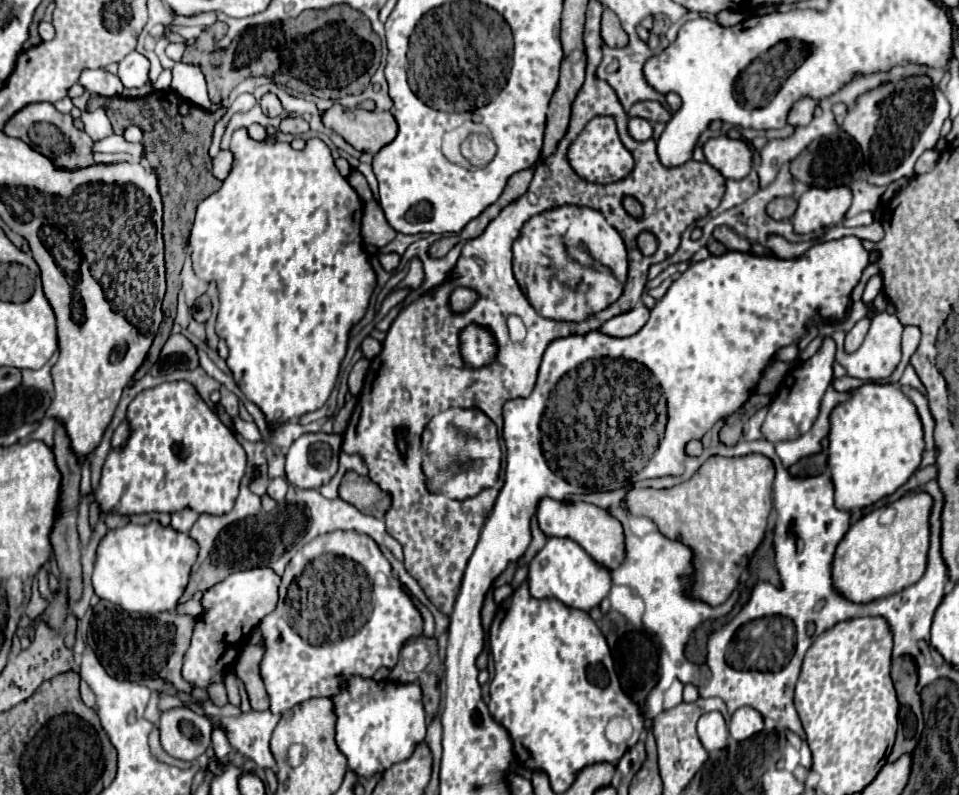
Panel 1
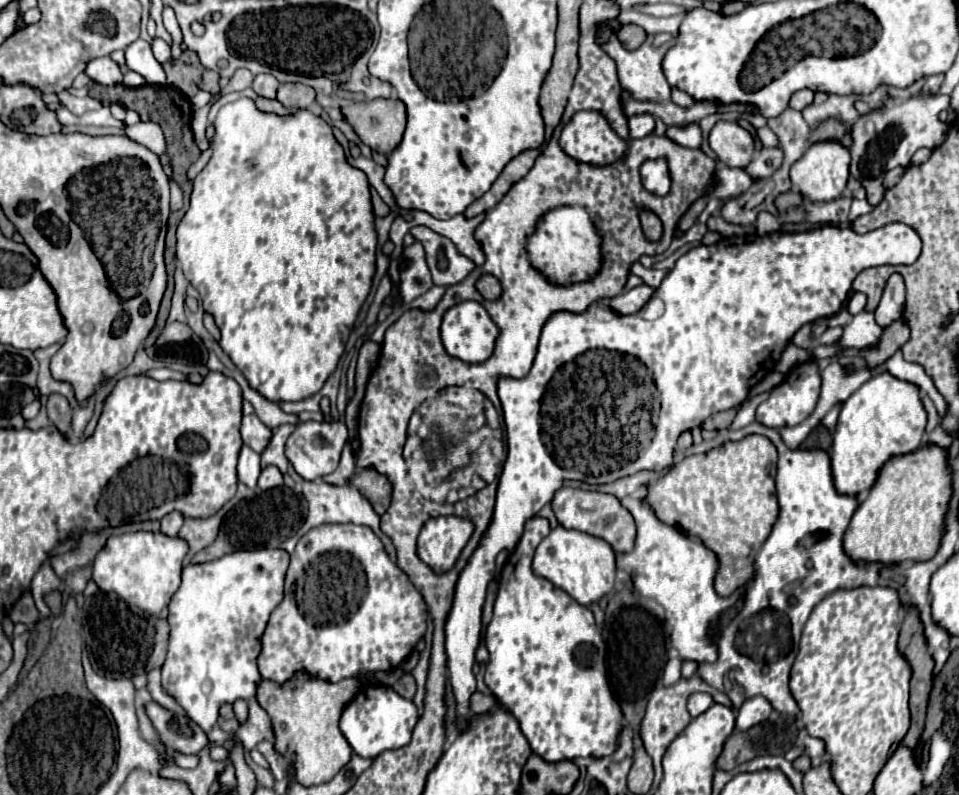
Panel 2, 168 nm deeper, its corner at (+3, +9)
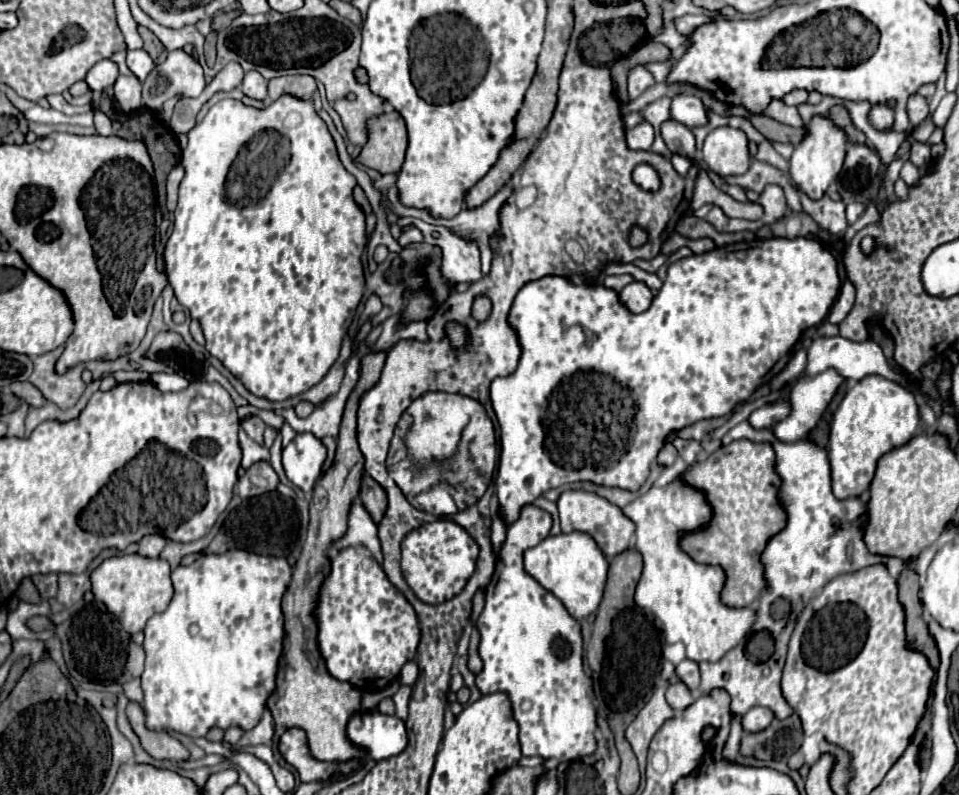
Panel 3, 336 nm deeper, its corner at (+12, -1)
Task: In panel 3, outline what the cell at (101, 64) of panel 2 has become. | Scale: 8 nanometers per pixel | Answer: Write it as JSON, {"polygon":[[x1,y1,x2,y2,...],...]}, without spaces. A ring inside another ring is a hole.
{"polygon":[[112,60,96,62,86,74,86,82,92,90,106,90,116,82,116,78,118,78,118,64]]}

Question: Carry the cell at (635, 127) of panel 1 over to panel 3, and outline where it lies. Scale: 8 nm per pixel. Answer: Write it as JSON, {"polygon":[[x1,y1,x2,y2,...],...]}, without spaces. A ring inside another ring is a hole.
{"polygon":[[642,120,638,126,626,130,626,142,630,150,650,150,654,142,654,128,650,122]]}

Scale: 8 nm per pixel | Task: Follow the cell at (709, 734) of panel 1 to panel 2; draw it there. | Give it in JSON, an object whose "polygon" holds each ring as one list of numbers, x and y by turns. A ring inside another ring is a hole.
{"polygon":[[693,694,693,696,689,698,689,704,687,704,691,718,701,716,701,714,707,712,711,706,713,706,713,698,711,698,709,694]]}

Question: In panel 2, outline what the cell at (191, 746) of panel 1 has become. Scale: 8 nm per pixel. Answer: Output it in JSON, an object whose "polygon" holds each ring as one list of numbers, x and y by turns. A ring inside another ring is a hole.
{"polygon":[[157,702,147,704,147,716,159,732,161,742,167,748,173,748,175,752,197,754,209,744,201,726,191,722,191,718,187,716,177,716,175,712,159,706]]}

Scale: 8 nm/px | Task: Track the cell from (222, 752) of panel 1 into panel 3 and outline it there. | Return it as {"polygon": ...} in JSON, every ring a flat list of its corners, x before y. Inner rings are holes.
{"polygon":[[226,550,224,554,204,554,190,566,172,570,174,596,170,606,154,614,144,628,144,712,146,728,174,730,192,738,202,738,210,728,238,726,252,730,266,708,266,700,276,688,278,660,282,654,284,616,282,596,290,584,292,570,284,558,260,556,246,550]]}

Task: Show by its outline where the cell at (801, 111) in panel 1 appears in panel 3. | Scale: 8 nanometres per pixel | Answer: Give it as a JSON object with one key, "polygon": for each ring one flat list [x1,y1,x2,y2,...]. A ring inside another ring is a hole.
{"polygon":[[792,90,792,92,788,92,786,96,784,96,784,102,786,104,794,104,794,106,798,106,798,104,802,104,802,102,806,102,808,100,808,92,806,90]]}

